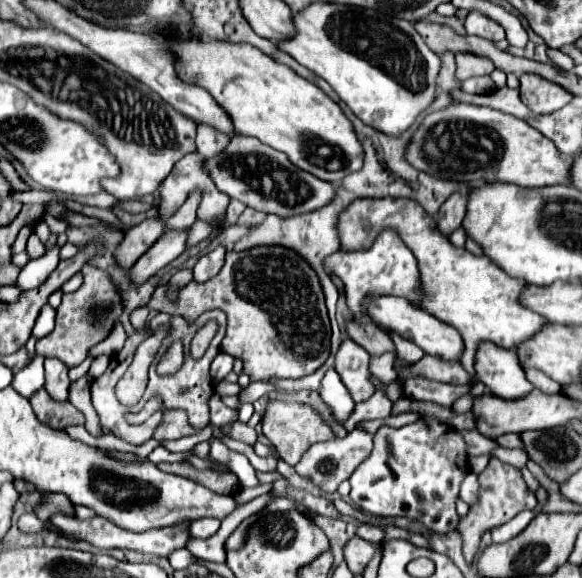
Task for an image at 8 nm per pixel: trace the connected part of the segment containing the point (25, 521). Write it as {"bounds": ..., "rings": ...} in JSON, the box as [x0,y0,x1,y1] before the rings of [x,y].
{"bounds":[17,513,77,541],"rings":[[[23,513],[23,515],[19,517],[17,525],[19,525],[19,531],[23,531],[23,533],[41,533],[41,531],[51,531],[51,533],[57,533],[57,535],[67,537],[67,539],[71,539],[71,541],[77,539],[75,535],[71,535],[71,533],[67,533],[67,531],[63,531],[63,529],[51,525],[49,521],[41,521],[35,513]]]}

